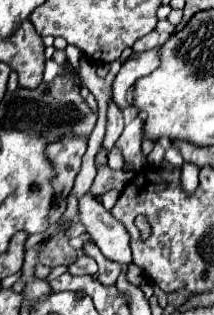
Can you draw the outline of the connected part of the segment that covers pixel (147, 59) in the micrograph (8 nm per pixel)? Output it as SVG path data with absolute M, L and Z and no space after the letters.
M158 48L154 50L146 50L142 54L132 54L120 68L120 72L116 74L114 82L112 82L112 96L114 96L114 102L120 106L120 108L126 108L128 106L128 90L132 88L132 84L142 78L142 76L148 76L152 70L156 70L160 66L160 60L158 60Z

